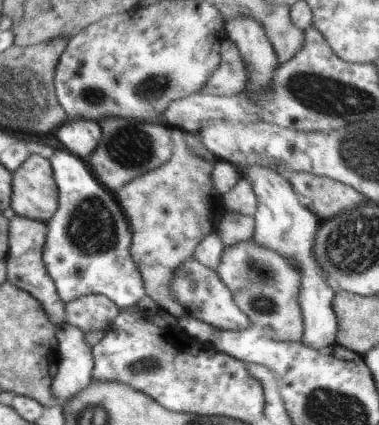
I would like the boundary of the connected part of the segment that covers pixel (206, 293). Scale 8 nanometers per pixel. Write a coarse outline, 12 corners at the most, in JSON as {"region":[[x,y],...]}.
{"region":[[197,260],[174,272],[186,312],[220,329],[250,325],[219,273]]}

